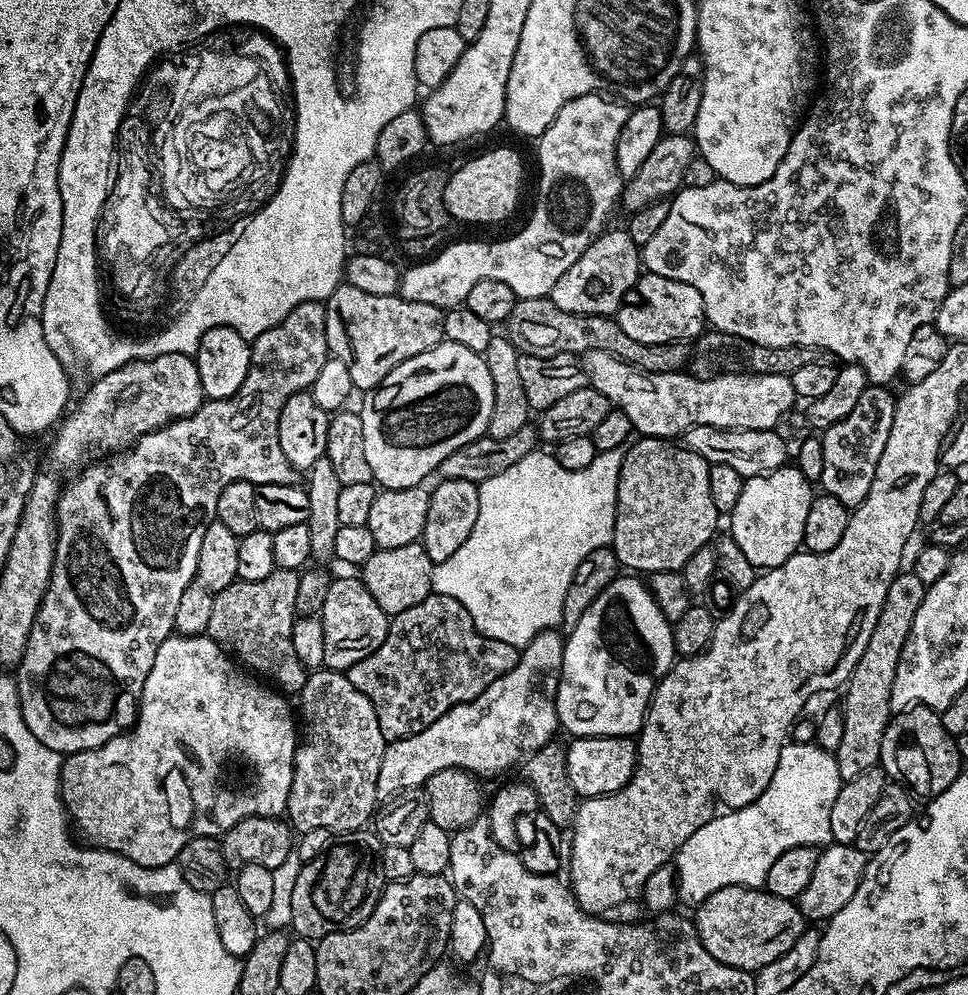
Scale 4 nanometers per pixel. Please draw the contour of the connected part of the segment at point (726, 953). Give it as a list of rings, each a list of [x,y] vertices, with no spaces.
[[[722,886],[722,890],[714,890],[710,898],[695,905],[694,912],[696,933],[702,946],[706,946],[718,962],[753,974],[782,958],[782,954],[802,938],[806,927],[796,900],[778,898],[764,888]]]

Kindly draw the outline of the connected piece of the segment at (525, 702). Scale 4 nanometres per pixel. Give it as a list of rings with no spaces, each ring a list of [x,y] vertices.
[[[549,630],[539,632],[530,643],[522,649],[518,662],[514,666],[514,670],[510,670],[506,674],[502,674],[502,678],[498,678],[494,682],[490,682],[490,686],[486,686],[486,690],[482,690],[482,694],[478,694],[478,698],[474,698],[465,704],[454,706],[446,714],[442,714],[442,718],[438,718],[438,722],[434,722],[430,726],[426,726],[426,730],[422,730],[413,736],[407,736],[401,740],[393,740],[384,749],[384,757],[382,758],[382,766],[378,770],[378,782],[376,783],[376,794],[381,801],[387,802],[393,796],[400,792],[405,792],[407,788],[418,788],[427,784],[430,777],[438,774],[438,770],[446,770],[447,768],[462,768],[465,772],[471,772],[477,777],[492,776],[495,772],[504,772],[507,768],[519,765],[536,753],[539,748],[553,743],[555,732],[558,732],[558,721],[556,719],[556,695],[558,694],[558,686],[560,685],[560,671],[562,670],[562,658],[564,657],[564,641],[563,635],[559,636],[559,631]]]

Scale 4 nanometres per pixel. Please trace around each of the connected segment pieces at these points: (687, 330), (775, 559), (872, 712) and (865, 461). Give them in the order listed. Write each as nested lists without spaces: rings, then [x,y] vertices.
[[[649,271],[636,279],[620,303],[620,309],[614,313],[614,319],[630,338],[647,344],[692,342],[706,328],[702,294],[698,294],[694,286],[686,286],[686,282],[674,282],[674,278],[662,278]]]
[[[785,466],[765,472],[763,476],[745,479],[742,498],[730,513],[730,534],[742,549],[742,554],[758,570],[782,566],[794,553],[801,551],[806,530],[806,514],[814,499],[813,485],[795,466]]]
[[[912,570],[896,573],[894,582],[890,582],[890,590],[886,590],[886,602],[882,606],[882,614],[878,614],[878,626],[874,626],[874,634],[870,634],[870,642],[866,642],[862,658],[858,658],[852,675],[846,681],[843,689],[844,704],[842,703],[842,742],[834,753],[841,781],[858,778],[858,774],[877,767],[880,763],[882,734],[893,715],[890,690],[894,690],[898,658],[914,626],[914,614],[918,614],[918,606],[922,606],[925,587],[922,579],[916,577]]]
[[[869,384],[866,390],[862,390],[862,398],[858,398],[858,406],[854,406],[854,410],[850,410],[850,414],[846,414],[846,418],[842,418],[842,422],[834,422],[834,426],[823,429],[822,432],[822,478],[818,484],[827,495],[838,498],[838,502],[842,502],[848,509],[853,509],[857,504],[862,503],[866,498],[866,494],[870,494],[870,486],[874,482],[874,470],[878,470],[878,458],[882,458],[882,450],[886,450],[886,438],[890,438],[890,426],[894,426],[894,414],[896,413],[897,397],[892,396],[893,389],[883,384]]]

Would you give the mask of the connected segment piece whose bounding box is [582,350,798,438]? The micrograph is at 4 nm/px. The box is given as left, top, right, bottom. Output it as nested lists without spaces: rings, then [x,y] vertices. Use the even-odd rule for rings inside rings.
[[[606,350],[583,353],[582,363],[590,387],[608,399],[613,409],[626,414],[641,437],[680,438],[694,426],[775,429],[776,423],[798,404],[791,375],[722,372],[719,376],[698,376],[684,370],[647,372],[606,354]]]

